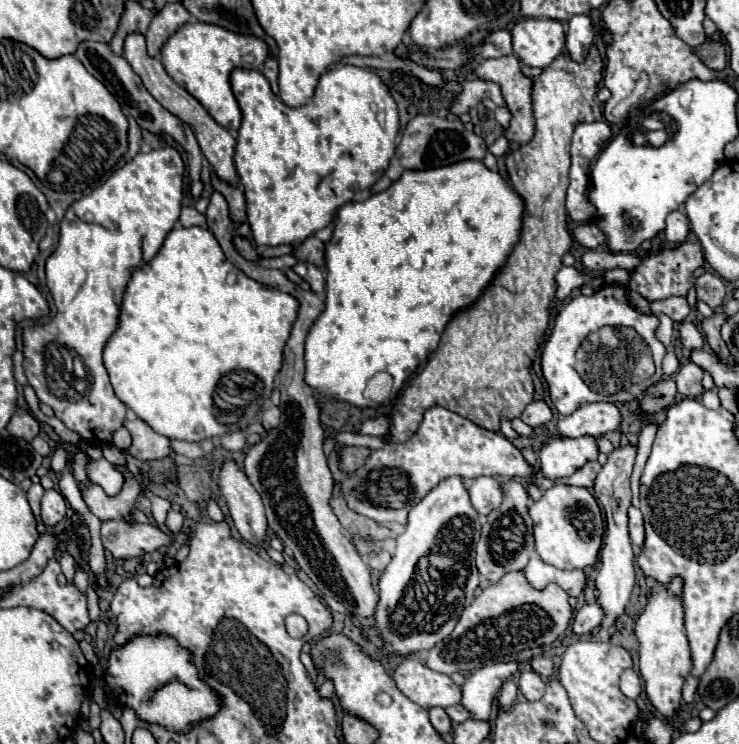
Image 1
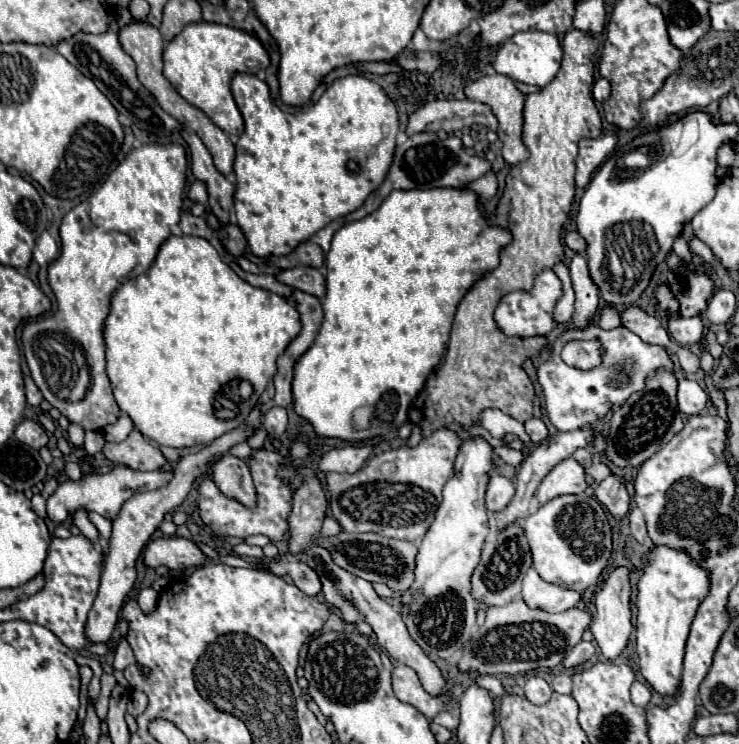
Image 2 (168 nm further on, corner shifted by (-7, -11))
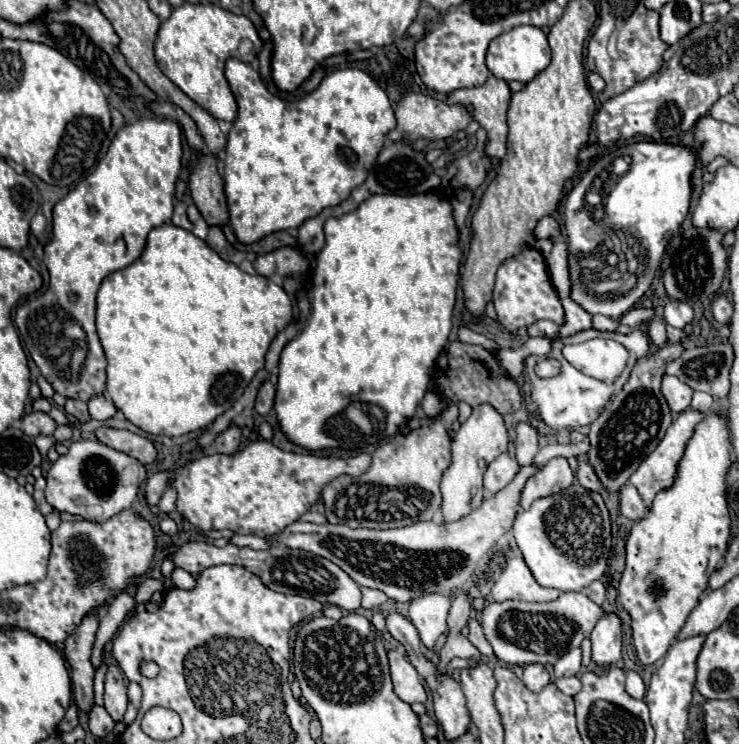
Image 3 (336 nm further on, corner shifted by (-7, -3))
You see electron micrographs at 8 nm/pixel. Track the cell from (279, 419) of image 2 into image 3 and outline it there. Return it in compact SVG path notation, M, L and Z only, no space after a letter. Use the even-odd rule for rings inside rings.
M267 380L267 382L263 382L263 386L261 386L259 392L257 392L257 398L255 398L255 410L257 410L259 414L271 412L273 398L275 398L275 386Z

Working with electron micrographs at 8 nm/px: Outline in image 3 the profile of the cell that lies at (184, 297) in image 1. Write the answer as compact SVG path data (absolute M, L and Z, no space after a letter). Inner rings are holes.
M163 224L159 228L153 228L147 236L143 254L129 266L109 274L101 283L97 292L97 334L101 340L101 346L107 356L107 382L105 390L113 404L125 414L129 422L133 422L137 428L149 432L149 434L163 434L163 436L183 436L193 430L209 426L217 416L227 412L231 404L243 394L251 378L257 370L265 364L265 354L275 338L277 332L281 332L289 322L293 320L293 302L285 294L281 286L277 286L273 280L265 280L265 276L259 274L247 274L239 266L225 262L219 258L217 252L213 252L201 238L193 236L189 230L183 230L173 224Z

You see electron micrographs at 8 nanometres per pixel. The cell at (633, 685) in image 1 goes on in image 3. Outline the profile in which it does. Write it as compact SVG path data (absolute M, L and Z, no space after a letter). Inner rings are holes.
M627 672L627 686L625 686L627 694L641 700L645 696L645 684L641 680L641 676L637 672Z

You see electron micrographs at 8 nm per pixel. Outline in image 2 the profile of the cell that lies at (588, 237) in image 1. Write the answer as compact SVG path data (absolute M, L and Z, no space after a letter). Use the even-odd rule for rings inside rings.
M571 230L571 232L565 236L565 244L567 244L573 252L579 252L579 254L585 254L585 252L587 252L587 242L583 240L583 236L581 236L577 230Z

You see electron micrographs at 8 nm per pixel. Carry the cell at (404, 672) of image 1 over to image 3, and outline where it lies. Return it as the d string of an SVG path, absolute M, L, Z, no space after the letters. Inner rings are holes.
M391 648L387 652L389 658L389 666L391 666L391 678L393 678L393 690L395 694L407 702L425 702L427 700L427 692L419 680L417 670L411 666L411 662L403 656L401 650Z

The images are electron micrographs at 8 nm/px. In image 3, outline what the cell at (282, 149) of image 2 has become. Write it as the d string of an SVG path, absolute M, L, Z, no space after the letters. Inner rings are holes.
M237 58L225 62L225 78L237 100L239 116L233 120L227 134L223 182L229 224L243 244L253 244L271 232L297 228L303 220L317 216L323 208L347 200L351 190L367 178L367 168L371 168L375 156L381 152L387 132L395 128L395 116L387 94L369 74L356 67L327 73L323 82L299 102L285 102L273 96L265 88L261 76Z

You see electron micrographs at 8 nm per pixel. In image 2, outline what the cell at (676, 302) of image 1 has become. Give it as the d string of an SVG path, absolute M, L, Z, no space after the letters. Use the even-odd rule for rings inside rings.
M673 252L667 256L667 266L667 282L681 302L679 316L699 316L707 308L707 300L713 294L713 280L707 274L693 274Z

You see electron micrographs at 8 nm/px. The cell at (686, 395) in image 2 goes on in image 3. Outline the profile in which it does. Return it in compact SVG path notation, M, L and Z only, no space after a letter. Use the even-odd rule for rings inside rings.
M665 376L661 382L661 394L665 396L669 408L673 414L679 414L683 410L689 408L691 404L691 388L687 388L687 384L683 384L681 380L675 380L675 376Z

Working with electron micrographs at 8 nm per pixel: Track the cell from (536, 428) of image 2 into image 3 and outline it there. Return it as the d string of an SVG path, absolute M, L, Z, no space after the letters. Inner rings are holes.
M519 422L517 424L517 440L515 440L515 454L517 454L517 462L521 466L529 466L535 458L539 450L537 444L537 432L531 424L527 422Z

